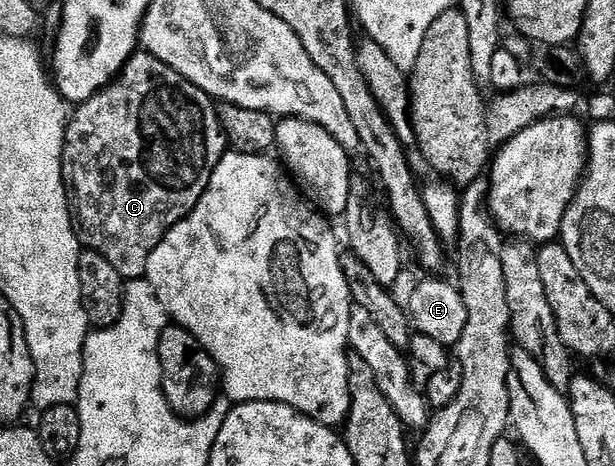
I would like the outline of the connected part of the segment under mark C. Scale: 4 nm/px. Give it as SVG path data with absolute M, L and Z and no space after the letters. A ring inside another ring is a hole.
M137 51L128 59L125 67L111 84L101 91L97 91L97 95L93 95L93 99L82 102L76 109L79 110L76 113L74 110L67 122L67 134L63 148L63 179L67 183L73 220L77 226L80 242L86 248L105 255L105 259L109 259L109 263L113 263L113 267L117 267L117 271L127 281L146 278L149 255L153 255L153 251L157 251L157 247L165 239L169 230L181 219L188 217L193 211L193 207L197 207L201 195L205 195L205 191L209 187L209 179L213 175L217 163L221 163L224 153L228 152L229 142L219 122L216 102L205 91L201 91L201 87L197 87L193 83L189 83L189 79L177 75L177 71L173 71L173 67L161 63L161 59L157 59L152 53Z

